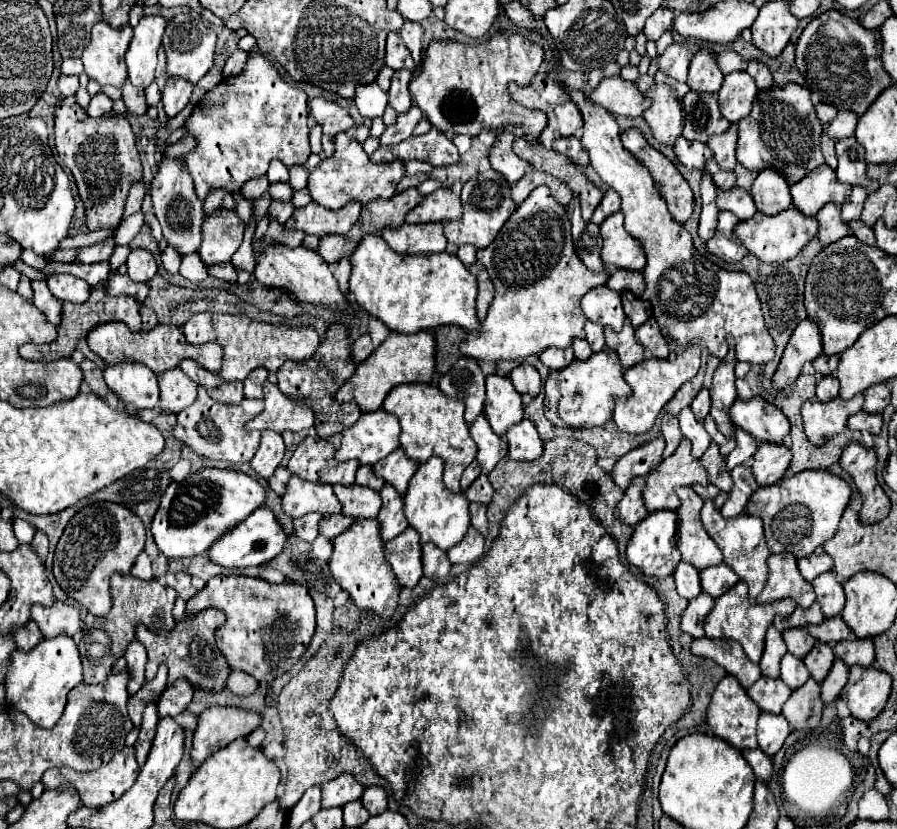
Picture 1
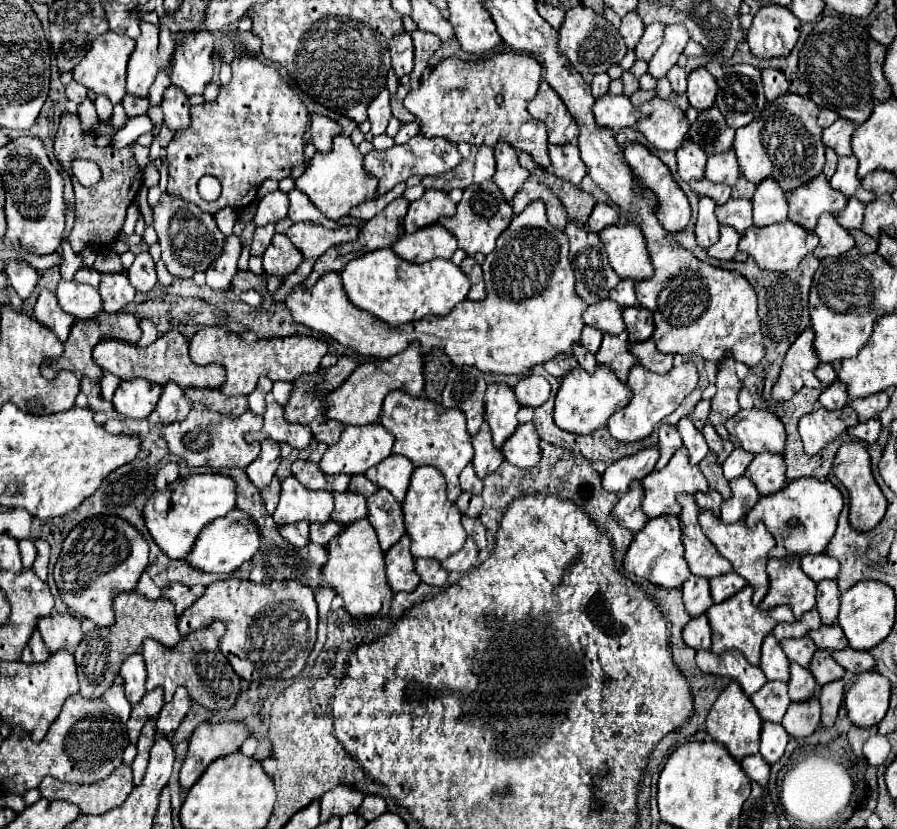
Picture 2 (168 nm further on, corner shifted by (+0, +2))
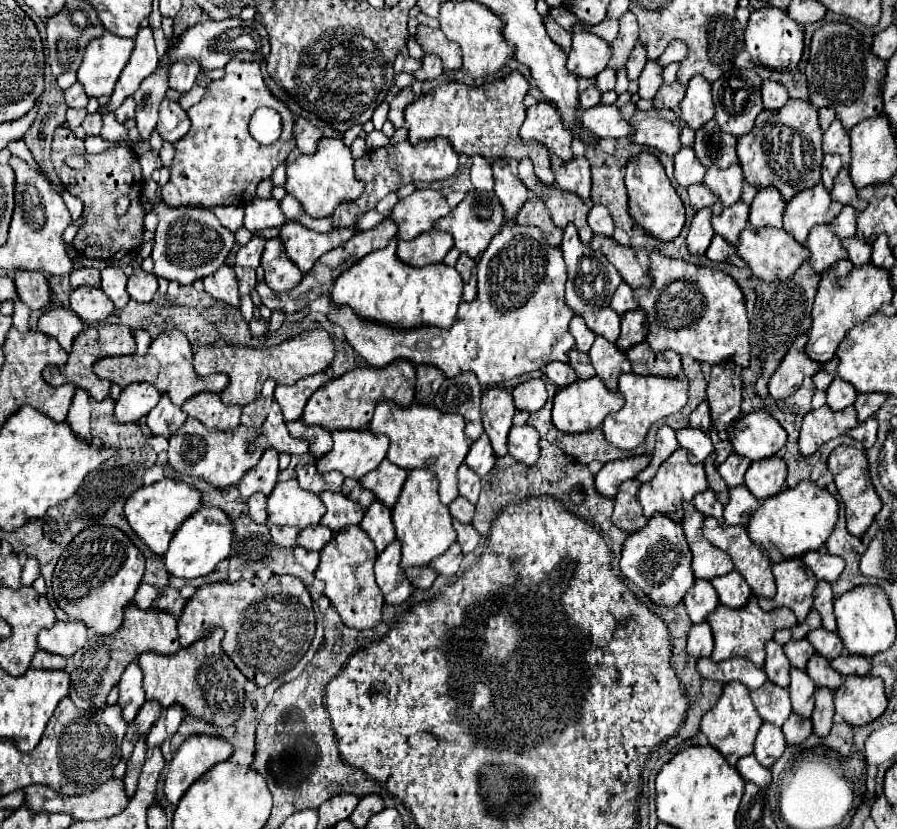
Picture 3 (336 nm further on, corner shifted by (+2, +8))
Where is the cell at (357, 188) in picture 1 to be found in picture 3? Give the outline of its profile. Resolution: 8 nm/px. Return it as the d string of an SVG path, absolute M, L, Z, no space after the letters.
M336 137L320 139L316 153L300 155L294 163L288 163L284 187L304 205L304 211L310 217L328 217L336 205L352 201L364 191L364 183L354 179L354 159L350 147Z

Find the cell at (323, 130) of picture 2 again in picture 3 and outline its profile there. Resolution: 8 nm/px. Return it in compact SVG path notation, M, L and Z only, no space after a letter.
M300 117L294 125L294 135L296 135L296 145L302 153L314 153L318 147L318 141L322 139L322 131L314 127L308 119Z

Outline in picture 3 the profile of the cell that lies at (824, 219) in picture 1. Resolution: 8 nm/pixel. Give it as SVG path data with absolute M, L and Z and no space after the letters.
M830 225L814 227L808 235L806 245L810 249L810 265L816 273L822 273L826 267L836 263L838 259L844 259L842 241L836 239L836 235L832 235Z

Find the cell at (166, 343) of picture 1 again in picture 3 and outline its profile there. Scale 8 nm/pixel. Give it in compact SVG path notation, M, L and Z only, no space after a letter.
M176 329L160 333L150 343L150 349L144 357L120 355L120 357L112 357L112 359L100 359L100 363L96 363L96 367L94 367L94 373L102 379L108 379L108 381L120 385L120 387L126 387L134 381L148 381L160 393L168 393L176 405L182 405L186 399L190 399L192 395L198 395L202 391L220 393L228 385L228 375L224 375L224 373L206 375L206 377L196 375L196 369L192 365L192 345L188 343L186 335Z

